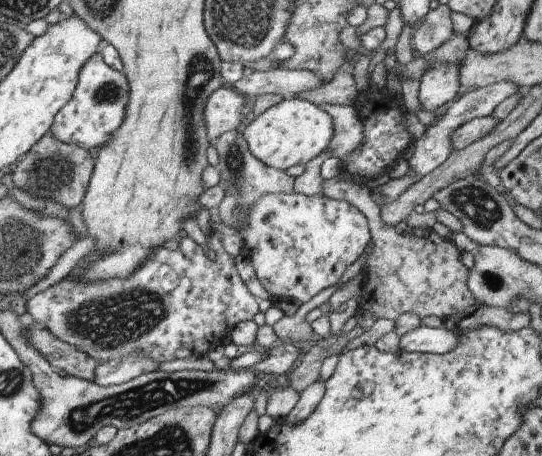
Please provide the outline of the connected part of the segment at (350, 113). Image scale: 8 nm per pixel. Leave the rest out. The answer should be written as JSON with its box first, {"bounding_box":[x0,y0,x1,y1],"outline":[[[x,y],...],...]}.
{"bounding_box":[322,104,363,160],"outline":[[[322,104],[323,110],[333,119],[333,136],[328,150],[334,157],[343,160],[350,152],[357,150],[363,142],[363,125],[352,106]]]}

